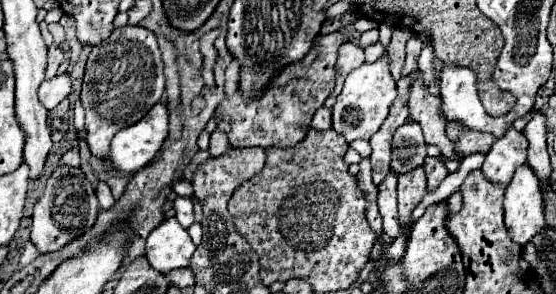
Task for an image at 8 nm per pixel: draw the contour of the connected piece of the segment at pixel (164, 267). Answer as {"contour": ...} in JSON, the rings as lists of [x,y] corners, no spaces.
{"contour":[[[164,219],[146,241],[146,257],[158,273],[166,275],[168,271],[182,269],[190,265],[190,257],[196,251],[196,245],[192,243],[186,229],[180,227],[180,223],[172,219]]]}

